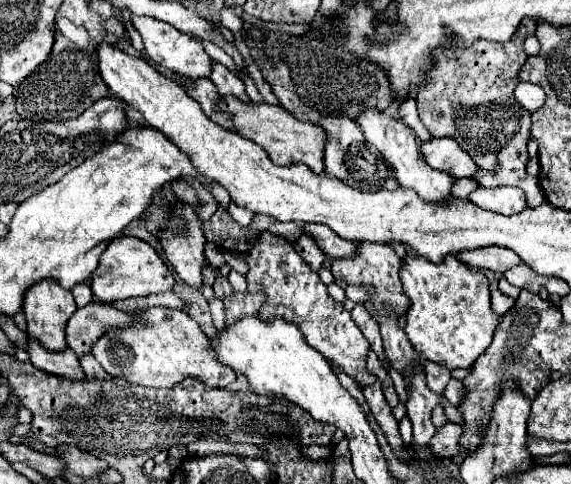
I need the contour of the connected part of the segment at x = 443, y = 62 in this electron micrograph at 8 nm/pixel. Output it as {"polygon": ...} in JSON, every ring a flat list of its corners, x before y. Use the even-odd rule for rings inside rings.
{"polygon":[[538,18,523,19,507,43,477,39,469,49,437,47,435,63,425,73,425,83,417,91,419,119,433,137,451,137,481,163,477,183,483,187,517,185,527,195,527,207,545,201,537,177,527,175,527,141,531,133,531,113,515,99,513,91,519,83,519,71,527,61,523,40,534,35]]}

